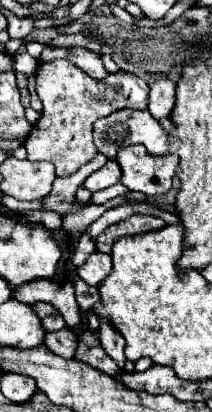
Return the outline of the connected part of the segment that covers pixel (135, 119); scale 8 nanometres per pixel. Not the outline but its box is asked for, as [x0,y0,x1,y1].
[93,109,169,159]

